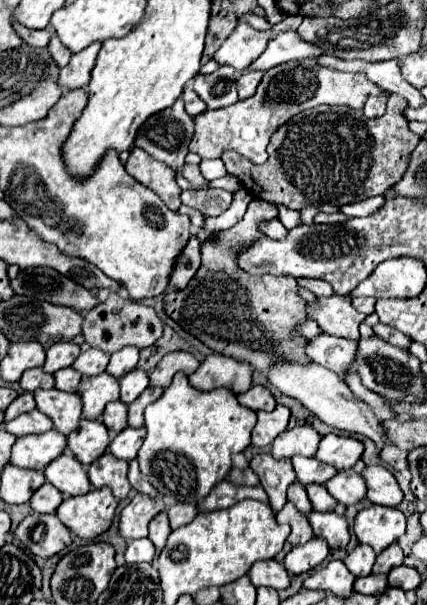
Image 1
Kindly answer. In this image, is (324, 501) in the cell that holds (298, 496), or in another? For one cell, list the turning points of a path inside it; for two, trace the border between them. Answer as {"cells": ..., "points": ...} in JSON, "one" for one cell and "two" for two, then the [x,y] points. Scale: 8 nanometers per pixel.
{"cells":"two","points":[[305,486],[305,490],[308,494],[308,497],[310,498],[310,503],[312,504],[313,510]]}

